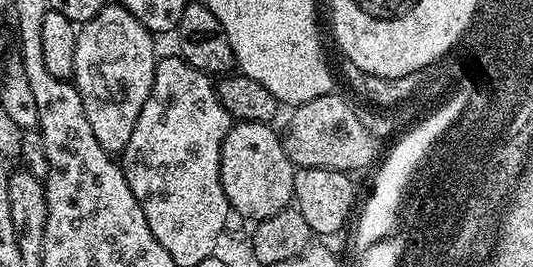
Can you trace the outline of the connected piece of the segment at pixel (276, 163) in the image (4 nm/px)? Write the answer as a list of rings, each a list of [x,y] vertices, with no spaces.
[[[235,121],[226,134],[220,152],[220,184],[230,201],[230,209],[242,218],[261,220],[276,216],[276,212],[287,209],[294,196],[294,175],[296,167],[285,152],[283,139],[274,131],[273,125],[264,122]]]

